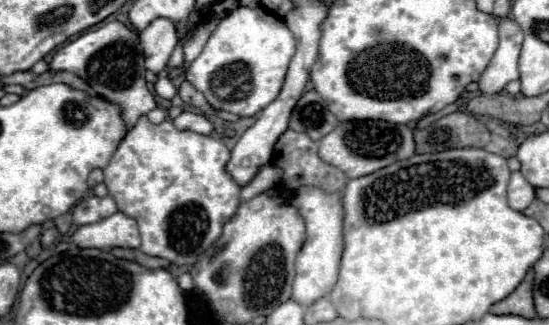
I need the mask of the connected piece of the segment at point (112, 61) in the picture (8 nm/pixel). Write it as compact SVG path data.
M111 21L105 27L85 31L77 39L65 43L63 49L57 49L57 53L53 55L49 63L49 71L75 73L77 77L87 81L99 97L119 105L127 131L135 127L141 115L157 107L145 83L145 65L143 65L139 35L119 21Z

